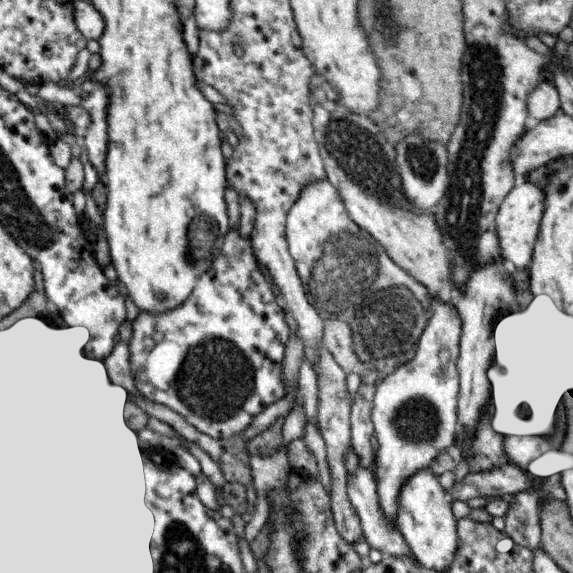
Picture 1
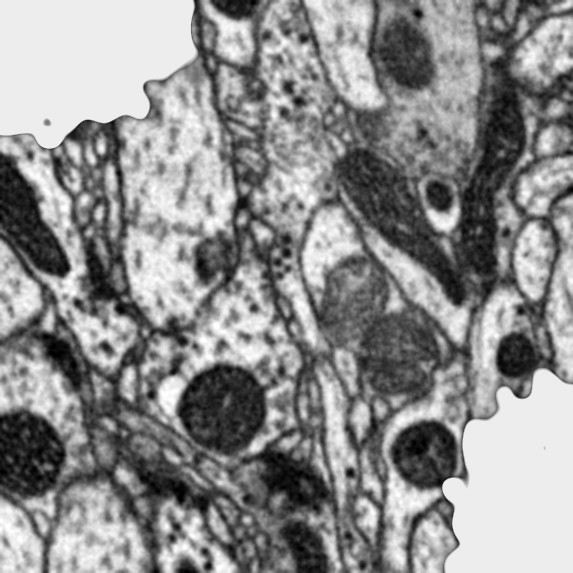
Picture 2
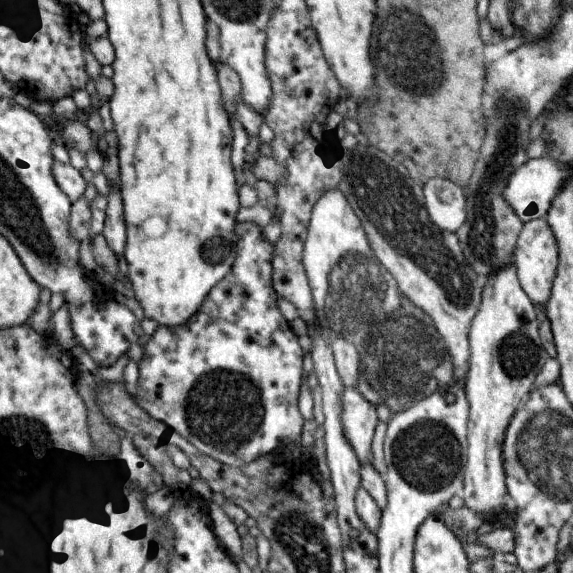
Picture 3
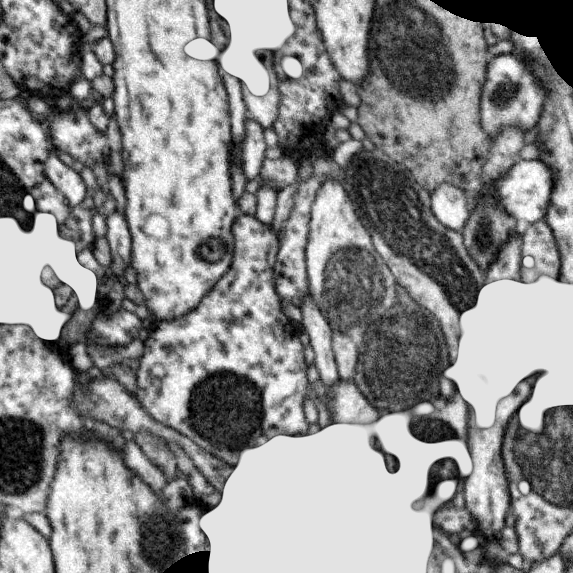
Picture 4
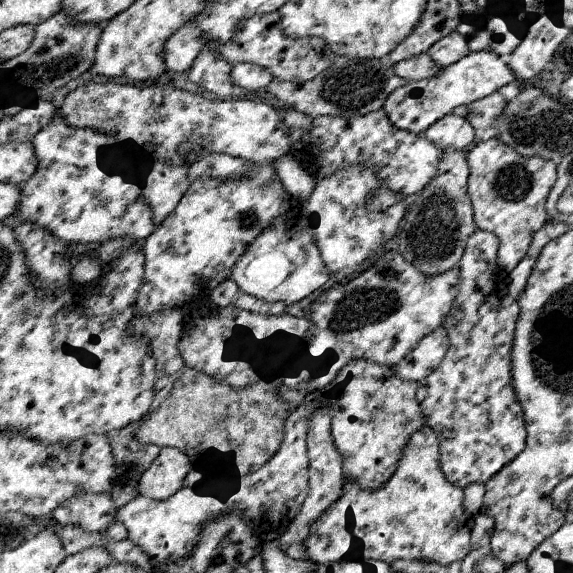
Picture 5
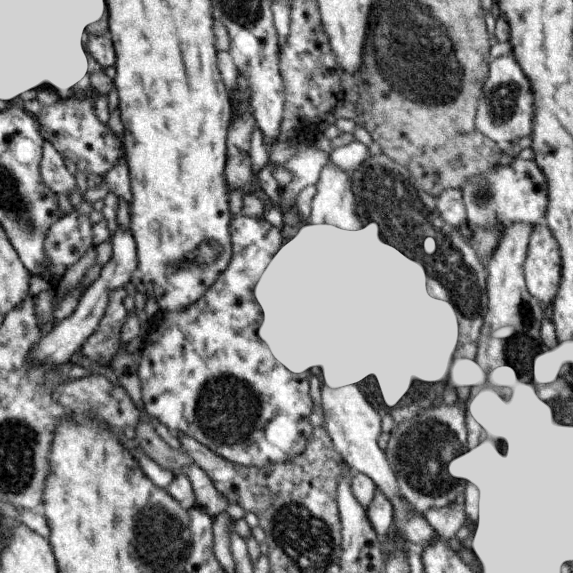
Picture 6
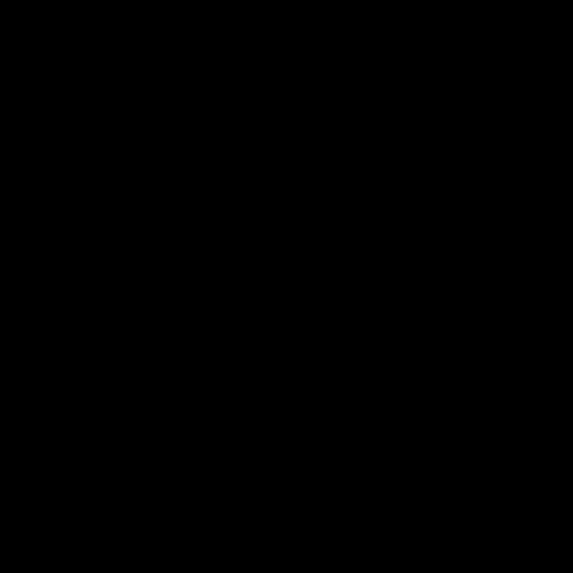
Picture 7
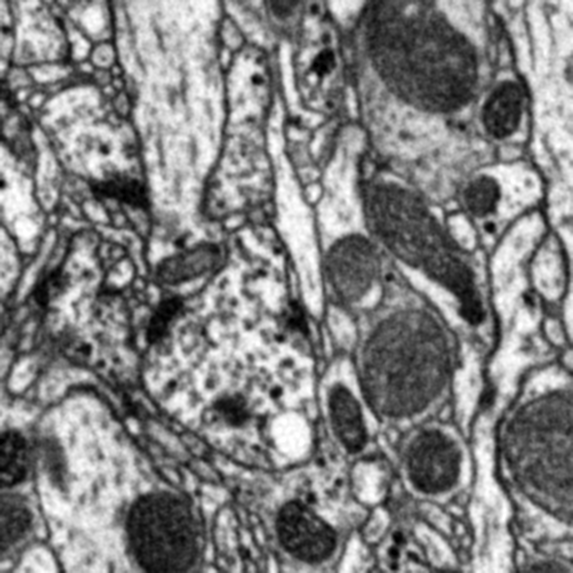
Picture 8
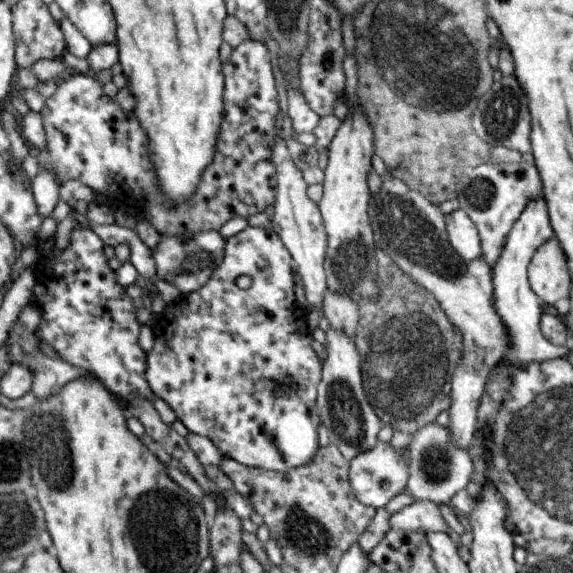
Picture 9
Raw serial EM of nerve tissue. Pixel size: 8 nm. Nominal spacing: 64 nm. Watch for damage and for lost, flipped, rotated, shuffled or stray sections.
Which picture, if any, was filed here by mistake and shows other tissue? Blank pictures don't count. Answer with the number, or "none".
5

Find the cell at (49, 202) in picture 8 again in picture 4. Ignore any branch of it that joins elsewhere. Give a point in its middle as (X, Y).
(70, 183)

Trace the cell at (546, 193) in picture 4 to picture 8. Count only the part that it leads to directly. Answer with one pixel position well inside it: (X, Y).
(493, 197)

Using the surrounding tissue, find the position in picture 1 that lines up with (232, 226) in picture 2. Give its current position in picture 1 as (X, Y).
(220, 198)

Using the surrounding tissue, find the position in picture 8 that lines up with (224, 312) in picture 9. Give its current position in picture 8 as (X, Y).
(224, 312)

